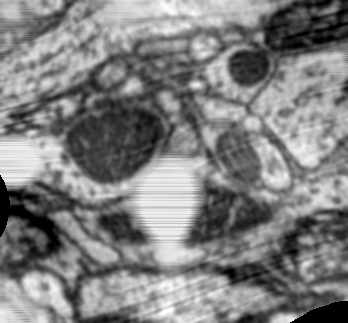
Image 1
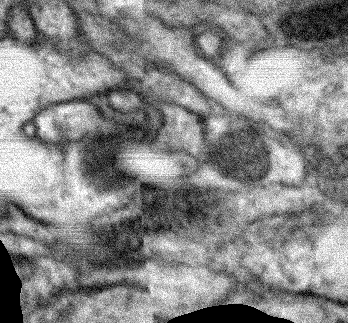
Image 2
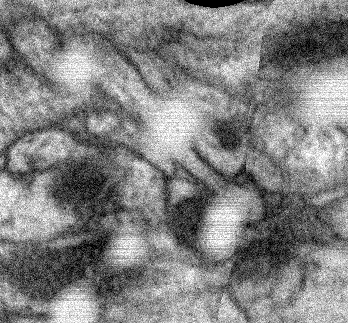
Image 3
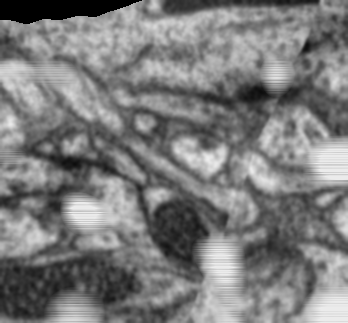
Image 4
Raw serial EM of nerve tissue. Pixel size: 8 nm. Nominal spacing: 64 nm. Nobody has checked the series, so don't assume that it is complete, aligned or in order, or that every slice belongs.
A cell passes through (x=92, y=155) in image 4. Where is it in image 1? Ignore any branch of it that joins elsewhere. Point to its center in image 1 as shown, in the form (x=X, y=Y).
(x=112, y=73)

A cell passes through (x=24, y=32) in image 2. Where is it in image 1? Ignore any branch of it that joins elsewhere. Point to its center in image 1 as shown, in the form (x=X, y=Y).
(x=13, y=11)

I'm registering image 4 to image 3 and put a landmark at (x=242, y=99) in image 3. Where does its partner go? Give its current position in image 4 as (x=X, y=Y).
(x=218, y=100)

